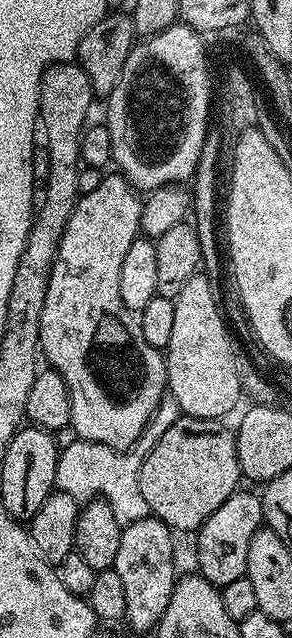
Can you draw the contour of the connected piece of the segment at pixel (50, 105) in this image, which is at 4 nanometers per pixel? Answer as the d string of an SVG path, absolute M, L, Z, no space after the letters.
M75 61L55 62L44 70L40 81L40 117L42 138L48 141L48 183L43 193L73 194L79 198L82 193L80 186L80 136L89 121L88 109L94 103L92 85L86 72Z

